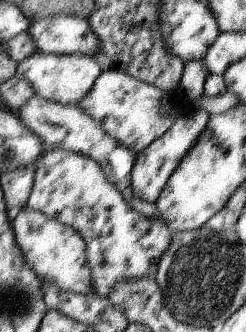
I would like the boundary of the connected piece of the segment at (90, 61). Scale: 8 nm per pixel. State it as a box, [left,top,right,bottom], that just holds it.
[16,51,103,105]

